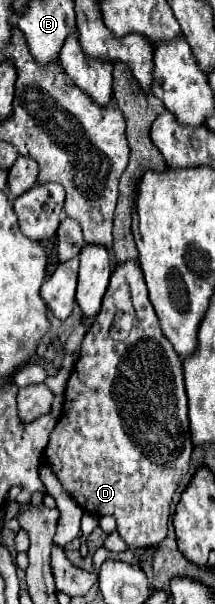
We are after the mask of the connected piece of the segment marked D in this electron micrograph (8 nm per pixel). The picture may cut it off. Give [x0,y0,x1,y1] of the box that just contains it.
[42,262,192,548]

